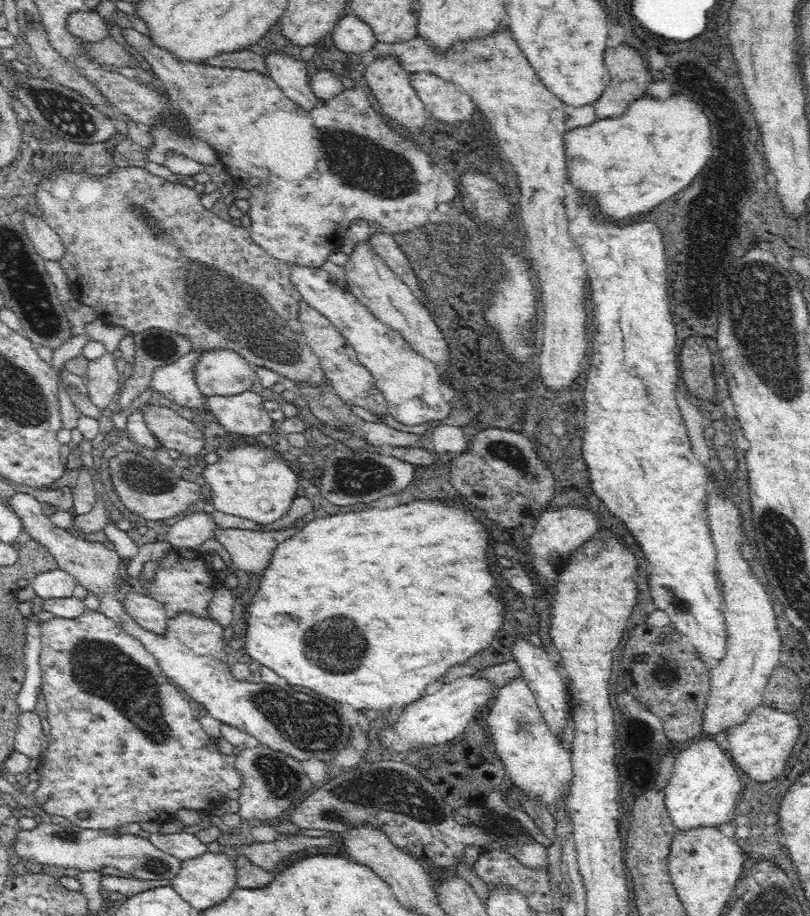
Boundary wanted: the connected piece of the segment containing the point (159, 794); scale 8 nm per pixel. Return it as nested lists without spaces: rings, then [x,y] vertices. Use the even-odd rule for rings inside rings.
[[[86,610],[77,618],[52,618],[48,622],[41,623],[42,630],[42,656],[40,666],[42,669],[42,690],[46,696],[48,706],[48,724],[50,724],[50,746],[43,751],[41,769],[38,770],[38,787],[35,790],[32,804],[42,808],[50,816],[58,815],[68,818],[70,822],[80,828],[92,830],[117,829],[129,822],[160,821],[158,814],[176,814],[180,809],[192,808],[202,810],[210,804],[218,802],[226,797],[230,790],[240,788],[242,784],[241,774],[238,773],[235,756],[222,756],[216,748],[217,741],[212,744],[212,737],[204,734],[200,721],[194,717],[191,702],[179,692],[163,673],[163,669],[156,663],[156,658],[142,646],[137,638],[126,633],[120,624],[108,618],[101,611]]]

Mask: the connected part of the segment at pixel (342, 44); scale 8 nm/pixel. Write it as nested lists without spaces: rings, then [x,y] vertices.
[[[354,14],[340,17],[330,38],[334,48],[358,56],[365,54],[377,41],[372,28]]]

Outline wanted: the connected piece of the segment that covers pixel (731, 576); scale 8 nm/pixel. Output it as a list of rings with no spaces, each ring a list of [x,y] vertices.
[[[718,488],[710,490],[710,494],[708,494],[707,518],[710,518],[710,530],[712,530],[712,538],[714,538],[716,548],[717,578],[721,581],[721,592],[724,592],[723,603],[726,604],[723,616],[725,626],[728,626],[728,646],[726,646],[726,654],[720,659],[720,666],[716,664],[716,668],[711,667],[711,690],[705,700],[706,708],[703,710],[700,733],[723,738],[723,734],[727,734],[732,727],[741,725],[756,707],[762,705],[768,680],[770,680],[770,675],[779,664],[778,660],[780,660],[780,632],[778,632],[778,626],[776,626],[776,614],[774,614],[774,608],[772,608],[772,600],[768,598],[760,580],[752,574],[752,570],[748,566],[748,560],[744,560],[740,556],[738,548],[740,548],[740,542],[744,538],[744,532],[740,528],[742,526],[740,512],[732,504],[730,498],[720,494]]]

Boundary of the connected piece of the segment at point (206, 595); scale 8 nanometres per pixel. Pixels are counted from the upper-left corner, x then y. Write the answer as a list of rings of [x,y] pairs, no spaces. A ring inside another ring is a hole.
[[[178,547],[172,550],[172,554],[168,554],[160,566],[158,566],[158,572],[156,572],[156,584],[144,584],[148,594],[160,600],[163,608],[165,608],[168,619],[172,619],[172,616],[176,616],[178,612],[182,613],[184,610],[189,610],[190,614],[196,615],[196,617],[208,617],[208,602],[212,600],[214,596],[214,588],[216,586],[216,578],[210,574],[210,570],[206,568],[204,560],[198,560],[198,558],[188,558],[186,556],[186,547]],[[208,582],[210,582],[210,590],[208,588]]]

